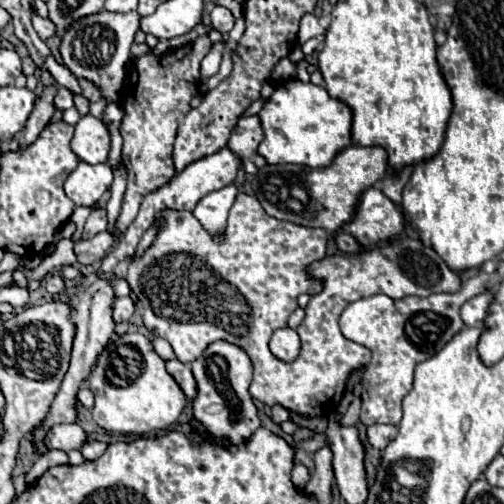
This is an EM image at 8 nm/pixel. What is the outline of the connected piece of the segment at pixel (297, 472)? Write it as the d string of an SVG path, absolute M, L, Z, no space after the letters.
M296 464L294 470L292 470L292 482L298 486L298 488L304 488L304 478L310 478L310 472L304 464Z

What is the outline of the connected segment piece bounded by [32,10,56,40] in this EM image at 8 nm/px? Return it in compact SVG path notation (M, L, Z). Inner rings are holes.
M32 10L32 24L34 24L34 30L38 32L38 36L40 36L42 40L48 40L48 38L50 38L50 36L54 36L54 32L56 32L54 24L52 24L50 20L40 18L34 10Z

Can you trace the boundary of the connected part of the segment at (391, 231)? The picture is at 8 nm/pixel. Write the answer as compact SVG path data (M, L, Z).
M368 188L360 198L354 220L348 222L344 230L356 236L364 248L372 248L402 234L404 226L406 218L402 208L396 206L378 188Z

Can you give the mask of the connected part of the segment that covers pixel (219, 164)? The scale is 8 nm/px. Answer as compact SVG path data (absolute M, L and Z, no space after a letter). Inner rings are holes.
M222 148L222 150L218 150L214 156L200 158L200 160L196 160L194 164L186 166L186 168L184 168L180 174L176 174L166 186L162 186L160 190L148 194L148 196L142 200L142 206L140 206L140 212L138 212L136 220L128 226L128 230L124 232L122 240L118 242L118 246L112 248L112 250L106 254L106 258L102 260L102 264L100 264L100 276L114 280L114 288L116 288L116 296L118 296L118 298L128 296L128 294L130 294L130 286L128 286L126 282L116 280L112 270L114 270L114 266L116 266L120 260L124 260L126 256L132 256L132 254L136 252L136 246L138 246L142 234L154 224L158 212L162 212L162 210L194 210L194 204L198 204L198 200L202 200L206 194L216 192L216 190L220 190L220 188L224 188L224 186L232 184L234 178L236 178L236 174L238 174L238 170L240 170L240 166L242 166L242 160L240 160L238 156L234 156L234 152L230 152L230 148Z

